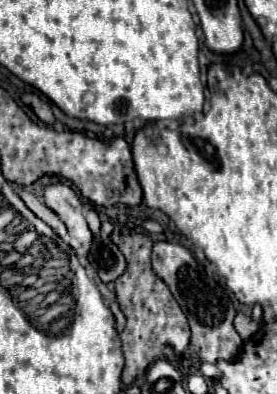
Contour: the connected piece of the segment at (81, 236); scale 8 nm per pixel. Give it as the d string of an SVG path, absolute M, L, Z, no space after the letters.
M51 184L43 192L43 202L61 218L61 222L65 222L71 236L71 248L77 254L87 254L93 236L87 228L85 210L77 194L65 184Z

